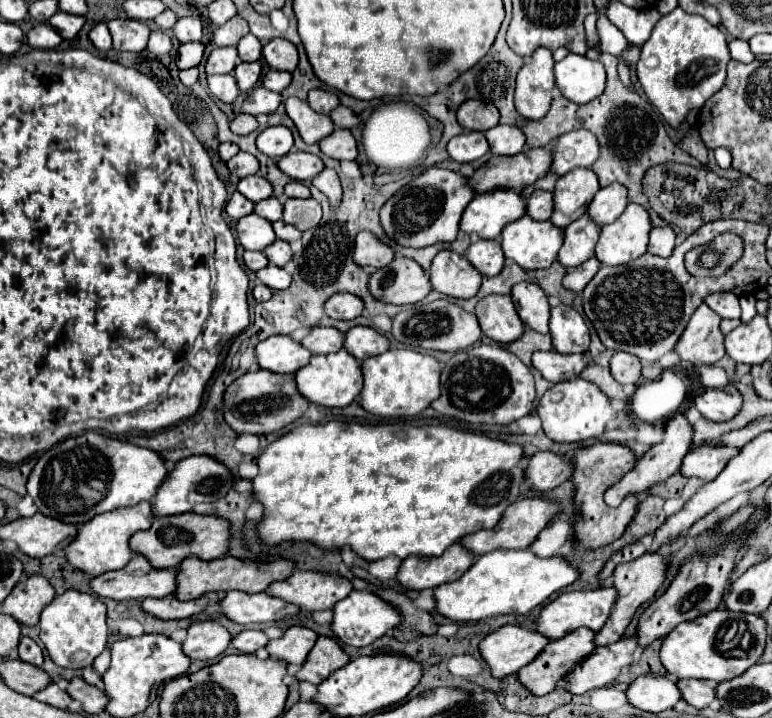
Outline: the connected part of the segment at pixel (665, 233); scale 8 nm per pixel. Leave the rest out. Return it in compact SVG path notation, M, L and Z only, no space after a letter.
M671 226L653 228L651 238L649 238L649 252L667 258L667 256L671 256L671 252L675 248L675 240L677 240L677 234Z

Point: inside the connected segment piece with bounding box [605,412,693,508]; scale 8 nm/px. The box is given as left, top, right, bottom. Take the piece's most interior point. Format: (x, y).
(660, 461)

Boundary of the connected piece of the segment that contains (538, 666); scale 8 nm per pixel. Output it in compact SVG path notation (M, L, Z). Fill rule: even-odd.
M577 628L571 634L563 636L561 640L551 640L531 664L527 664L525 668L521 668L517 672L517 676L519 676L521 684L527 690L531 690L535 696L545 696L555 690L557 682L561 678L565 678L565 674L569 674L569 670L573 670L573 666L577 666L577 662L583 662L589 654L593 654L593 650L595 650L595 632L589 628Z

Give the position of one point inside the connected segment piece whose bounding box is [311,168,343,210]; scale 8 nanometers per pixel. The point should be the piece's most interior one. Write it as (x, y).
(328, 182)

